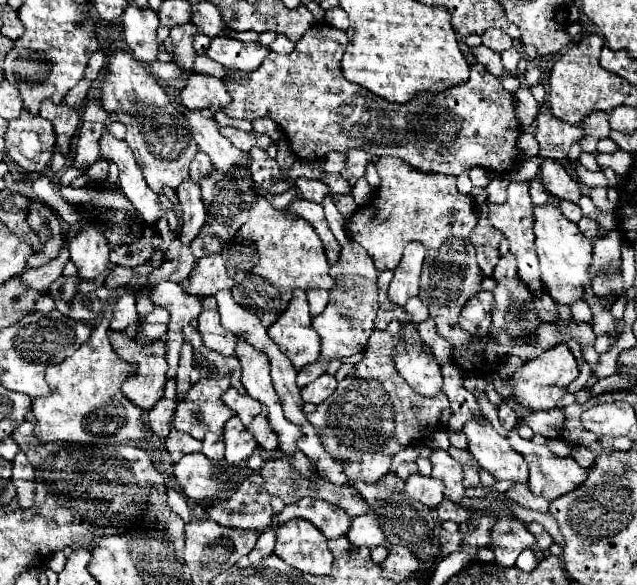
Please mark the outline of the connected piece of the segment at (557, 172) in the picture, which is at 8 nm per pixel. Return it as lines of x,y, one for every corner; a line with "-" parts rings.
544,159
540,165
540,181
546,185
546,191
550,191
556,197
574,203
578,203
578,199
582,197
582,185
568,175
560,161

